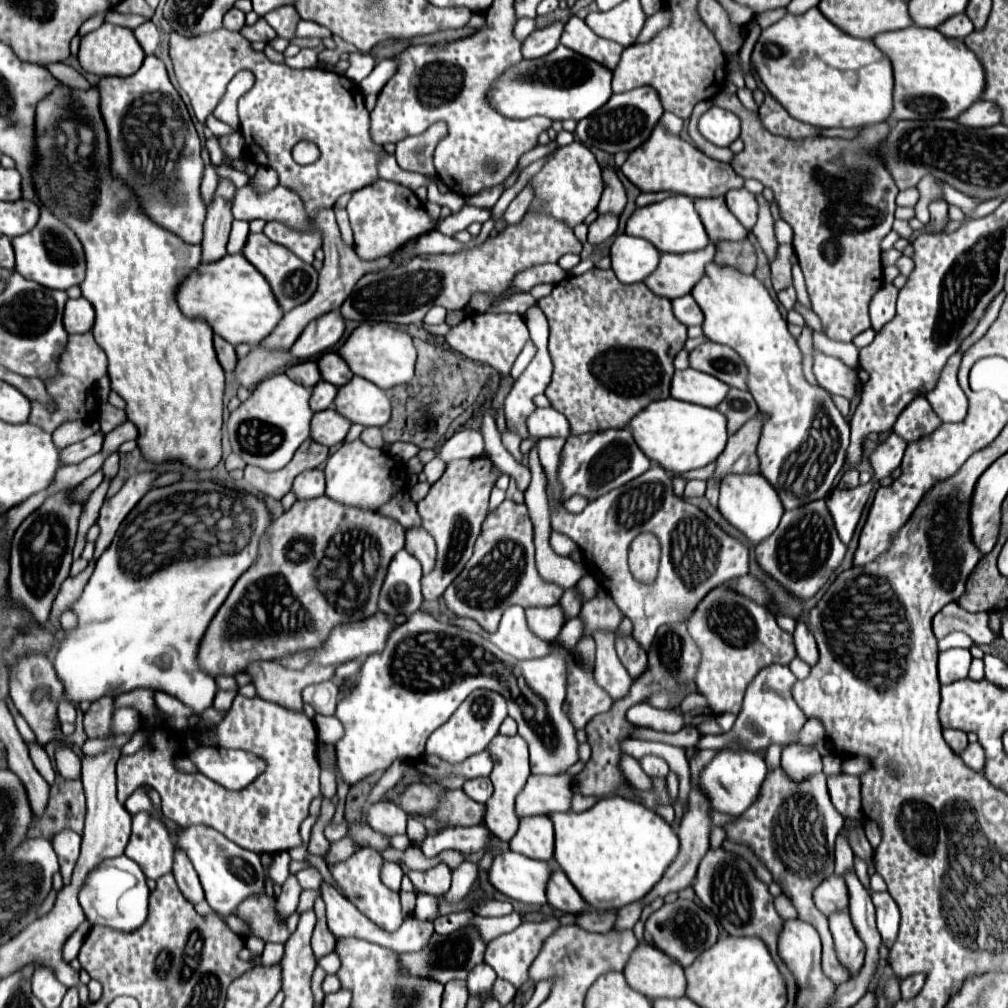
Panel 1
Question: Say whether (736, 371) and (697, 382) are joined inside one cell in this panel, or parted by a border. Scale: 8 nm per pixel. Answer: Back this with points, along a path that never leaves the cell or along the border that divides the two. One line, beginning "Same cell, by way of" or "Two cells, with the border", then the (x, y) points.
Two cells, with the border (690, 366), (693, 369), (697, 369), (697, 371), (713, 375), (713, 377), (720, 379), (730, 388)

